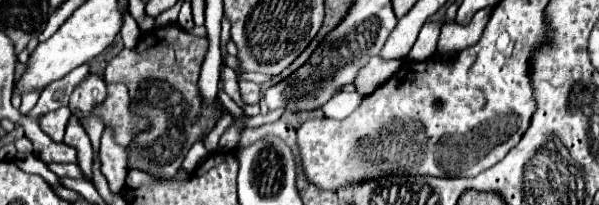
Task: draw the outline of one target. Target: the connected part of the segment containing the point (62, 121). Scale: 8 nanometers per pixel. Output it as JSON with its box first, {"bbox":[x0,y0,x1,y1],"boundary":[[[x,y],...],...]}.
{"bbox":[38,106,72,142],"boundary":[[[62,106],[62,108],[54,110],[54,112],[44,114],[44,116],[38,120],[38,124],[40,124],[40,128],[42,128],[52,140],[62,142],[64,128],[66,128],[66,122],[68,122],[70,114],[72,114],[70,108],[68,108],[68,106]]]}

